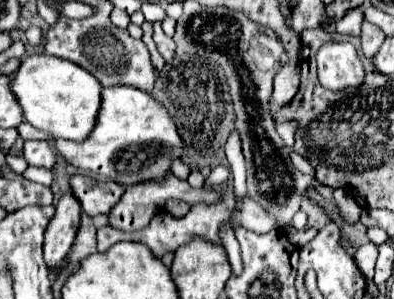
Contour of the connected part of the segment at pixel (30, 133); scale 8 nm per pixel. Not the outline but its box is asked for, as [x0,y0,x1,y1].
[19,121,49,139]

